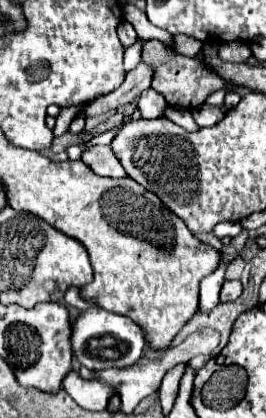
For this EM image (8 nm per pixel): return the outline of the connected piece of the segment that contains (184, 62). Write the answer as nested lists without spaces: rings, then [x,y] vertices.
[[[147,40],[143,44],[143,62],[153,66],[153,82],[151,88],[157,90],[161,96],[165,96],[165,100],[169,102],[169,106],[175,108],[183,108],[183,110],[195,110],[197,106],[201,106],[207,96],[211,92],[217,90],[235,90],[237,86],[233,86],[231,82],[225,82],[225,78],[219,78],[217,72],[211,72],[205,64],[197,62],[195,58],[177,54],[175,50],[171,50],[169,46],[165,46],[159,40]]]

